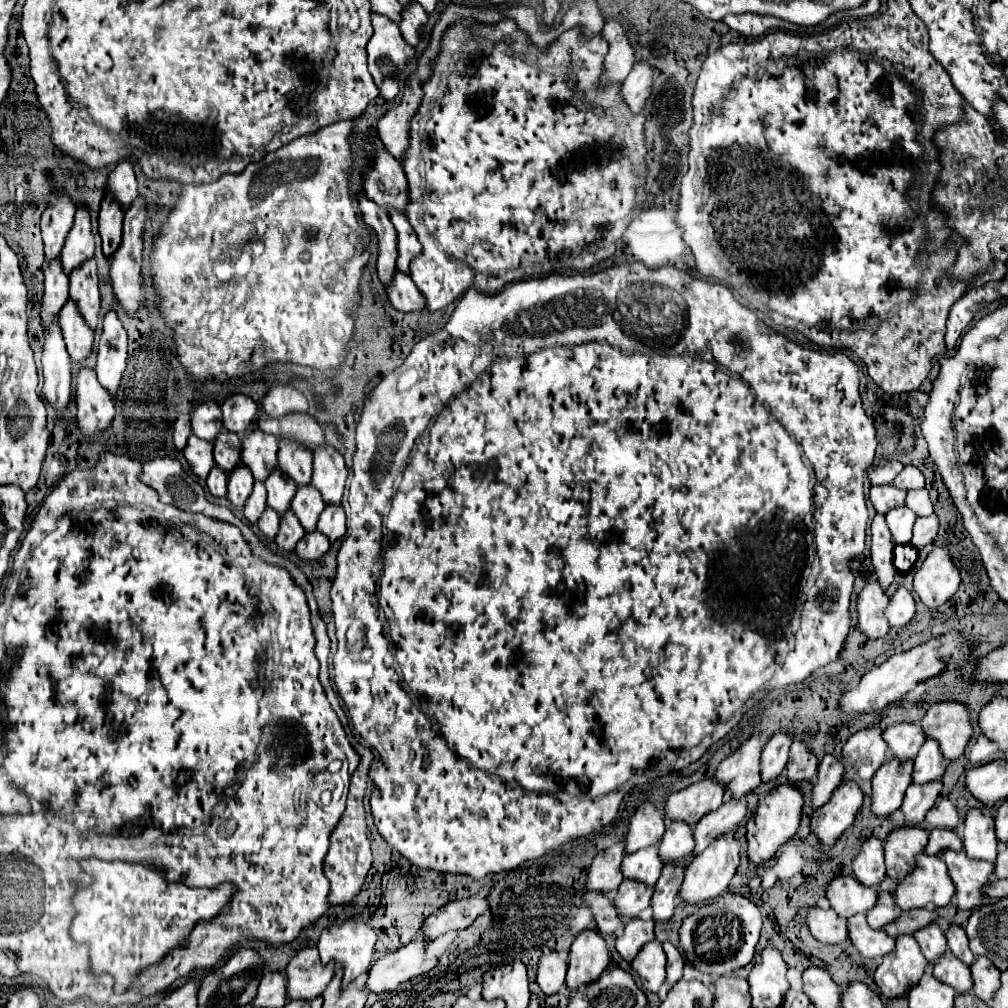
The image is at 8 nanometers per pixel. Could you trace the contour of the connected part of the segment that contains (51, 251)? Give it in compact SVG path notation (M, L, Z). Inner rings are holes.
M56 190L52 194L52 202L44 210L42 222L40 222L42 238L44 238L44 246L46 246L46 262L52 262L60 256L64 240L74 224L74 212L76 212L76 208L70 202L70 198L66 194L62 194L60 190Z

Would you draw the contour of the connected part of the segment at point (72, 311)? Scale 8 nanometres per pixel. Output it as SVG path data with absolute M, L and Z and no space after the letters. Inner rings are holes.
M68 300L68 304L60 312L60 330L62 330L66 350L70 354L72 364L78 364L90 356L92 344L94 344L94 334L86 326L84 318L78 314L78 308L72 300Z

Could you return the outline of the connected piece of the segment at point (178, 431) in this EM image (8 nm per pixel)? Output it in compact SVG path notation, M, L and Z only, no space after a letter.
M182 414L182 416L174 422L174 446L176 446L178 450L184 450L190 434L192 434L192 430L190 430L190 414Z

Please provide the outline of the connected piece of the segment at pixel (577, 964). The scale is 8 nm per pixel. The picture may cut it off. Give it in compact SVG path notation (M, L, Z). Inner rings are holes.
M584 930L574 938L568 960L566 986L570 992L586 986L588 982L596 982L600 974L610 964L610 952L606 950L604 938L594 930Z

